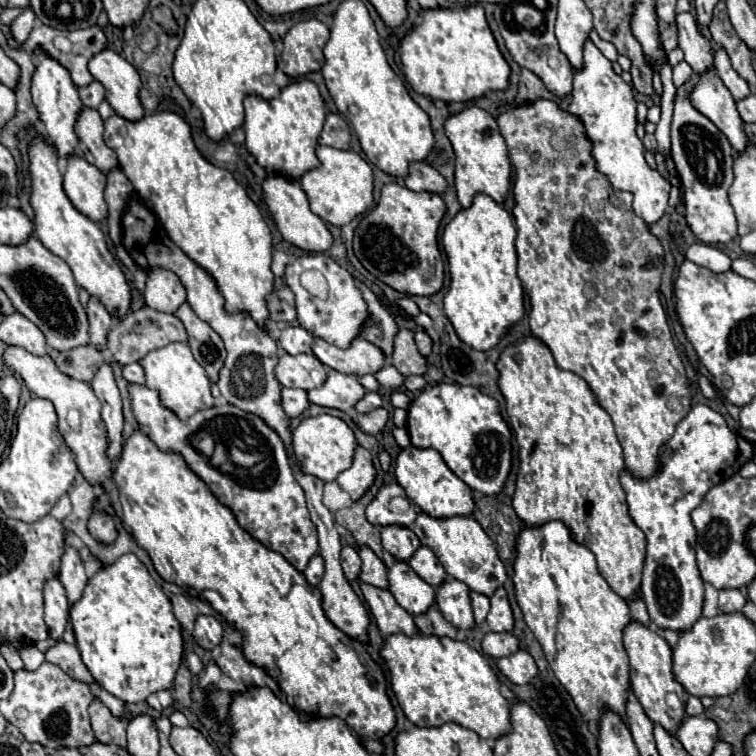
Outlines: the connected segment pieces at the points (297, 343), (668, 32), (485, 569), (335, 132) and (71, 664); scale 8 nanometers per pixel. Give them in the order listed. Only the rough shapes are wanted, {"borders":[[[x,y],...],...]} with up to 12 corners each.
{"borders":[[[299,325],[281,331],[279,345],[291,353],[311,353],[313,337]],[[665,25],[661,43],[665,53],[677,49],[677,29]],[[419,511],[411,529],[445,571],[491,597],[507,579],[473,517]],[[327,113],[319,145],[349,149],[351,129],[339,113]],[[59,639],[47,649],[49,663],[69,677],[91,683],[93,677],[75,645]]]}

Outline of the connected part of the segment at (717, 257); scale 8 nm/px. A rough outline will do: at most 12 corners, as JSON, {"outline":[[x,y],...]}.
{"outline":[[695,243],[685,257],[713,273],[729,271],[731,259],[721,249]]}

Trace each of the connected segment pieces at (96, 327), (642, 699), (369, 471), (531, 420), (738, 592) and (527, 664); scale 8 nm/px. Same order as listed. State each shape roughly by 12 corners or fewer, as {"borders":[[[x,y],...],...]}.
{"borders":[[[95,295],[85,311],[89,337],[97,347],[105,345],[105,335],[113,319]],[[629,621],[623,645],[631,687],[647,717],[675,733],[685,689],[671,647]],[[355,449],[339,487],[357,501],[375,479],[371,453]],[[533,335],[497,385],[515,513],[563,521],[609,587],[641,585],[609,413]],[[721,589],[719,609],[737,613],[747,603],[743,589]],[[527,651],[497,661],[501,675],[527,685],[537,665]]]}

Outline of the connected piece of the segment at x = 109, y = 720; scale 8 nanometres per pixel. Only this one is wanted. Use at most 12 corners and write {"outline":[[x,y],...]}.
{"outline":[[99,699],[89,717],[99,743],[127,747],[127,721],[115,719]]}

